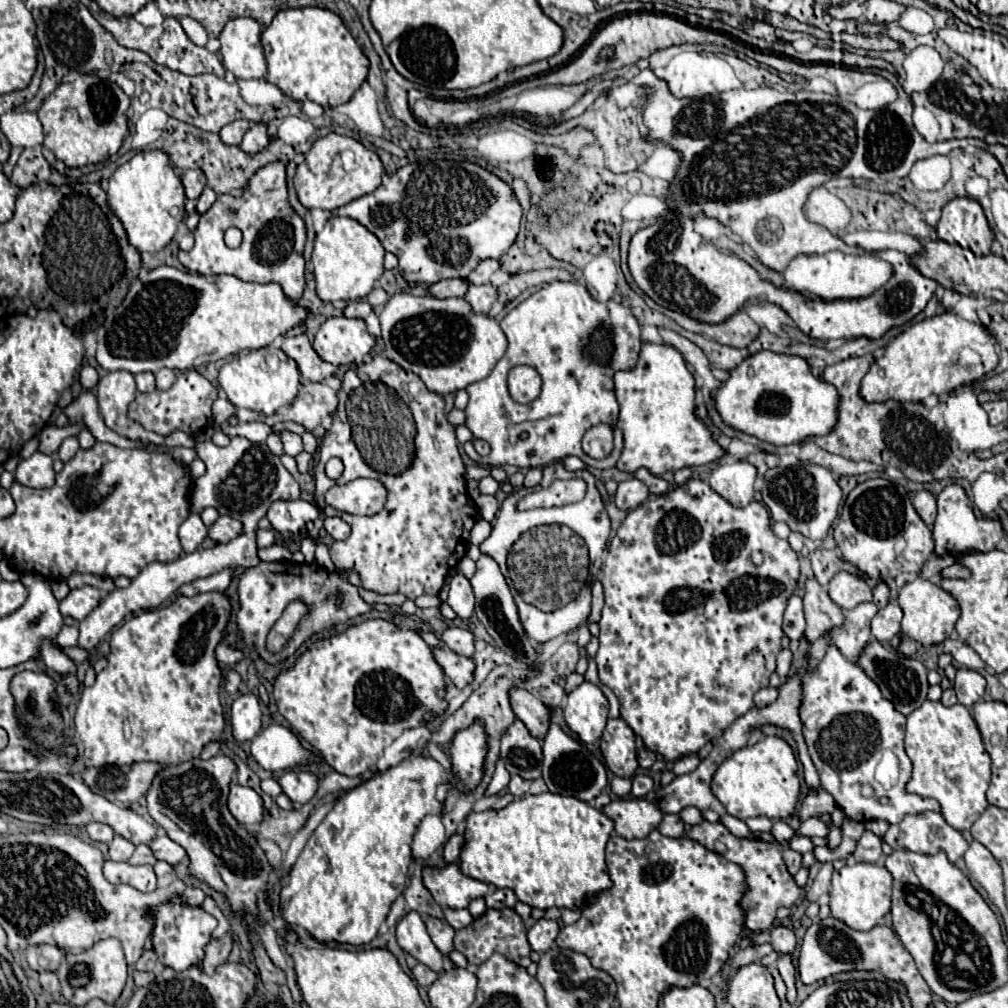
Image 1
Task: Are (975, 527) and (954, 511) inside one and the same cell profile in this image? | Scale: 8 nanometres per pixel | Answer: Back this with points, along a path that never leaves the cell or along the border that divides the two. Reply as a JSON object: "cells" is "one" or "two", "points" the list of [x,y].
{"cells":"one","points":[[964,519]]}

